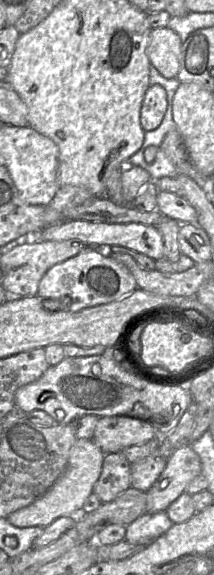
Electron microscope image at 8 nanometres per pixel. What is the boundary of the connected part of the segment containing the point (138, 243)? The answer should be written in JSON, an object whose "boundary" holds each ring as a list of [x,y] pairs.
{"boundary":[[[64,221],[50,226],[39,234],[32,236],[33,240],[67,241],[78,240],[86,247],[119,246],[145,254],[154,260],[164,257],[164,242],[158,227],[140,223],[109,224],[90,221]]]}

